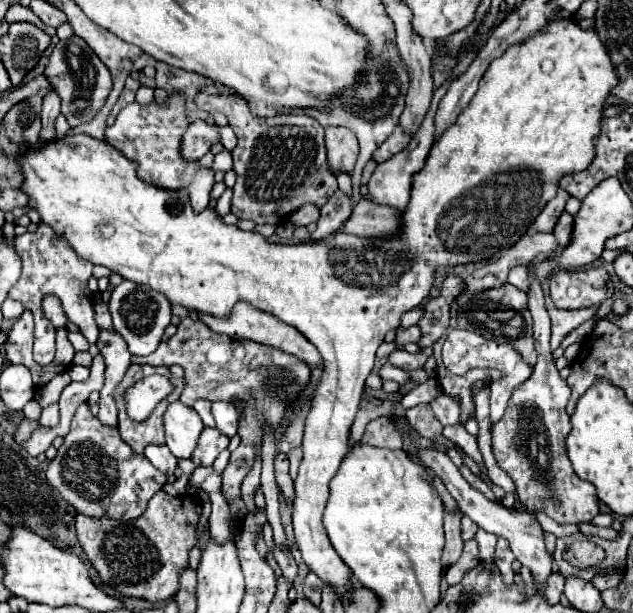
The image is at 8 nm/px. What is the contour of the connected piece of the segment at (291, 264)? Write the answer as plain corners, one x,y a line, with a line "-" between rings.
554,19
542,35
510,47
510,51
490,63
476,95
462,109
456,123
434,139
424,167
412,175
410,201
400,213
400,227
384,239
334,231
314,243
268,243
256,231
226,225
214,207
194,213
186,191
146,183
138,177
138,163
126,159
108,141
84,133
72,135
70,139
40,141
34,147
22,145
16,157
16,165
24,175
20,191
28,195
30,205
40,213
40,223
46,223
56,235
64,237
78,257
94,265
104,265
128,281
148,285
166,295
170,305
196,309
218,319
228,319
232,307
244,301
296,327
318,349
324,359
324,373
306,417
304,459
294,481
296,499
292,519
296,545
304,563
342,597
352,589
352,571
328,541
322,515
328,501
328,483
348,451
350,425
358,411
364,381
372,373
376,349
384,343
388,331
398,329
402,315
430,295
438,269
490,259
502,249
512,247
542,207
556,195
558,179
564,173
582,171
594,159
592,139
600,131
604,99
610,87
616,85
616,79
598,35
580,29
572,19

